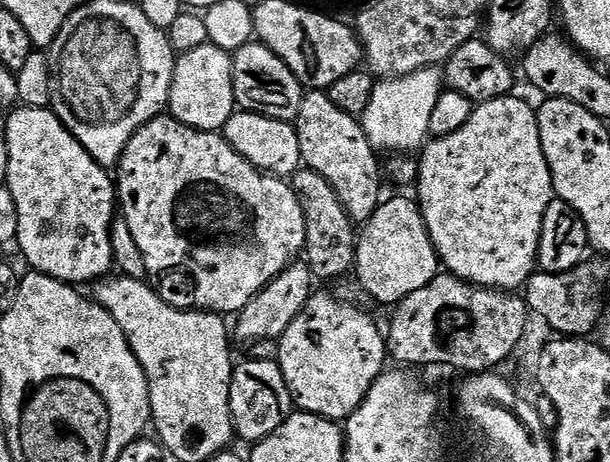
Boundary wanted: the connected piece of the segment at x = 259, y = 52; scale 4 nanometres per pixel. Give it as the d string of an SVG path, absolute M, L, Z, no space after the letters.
M249 40L232 54L232 79L234 80L234 96L240 110L249 110L262 116L270 116L274 120L295 123L298 112L302 108L305 87L286 68L286 64L270 48L266 48L259 40Z

